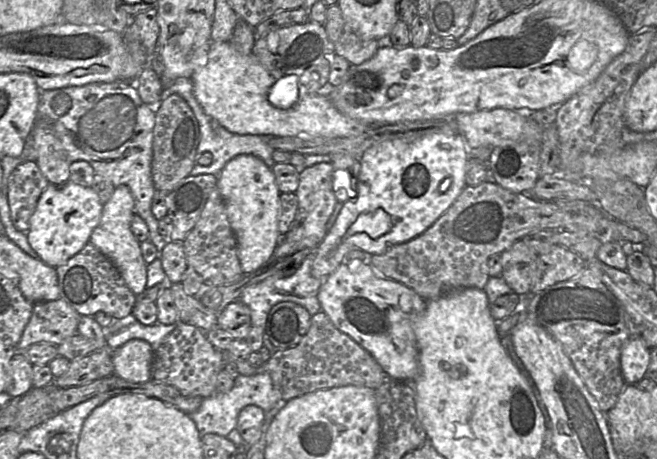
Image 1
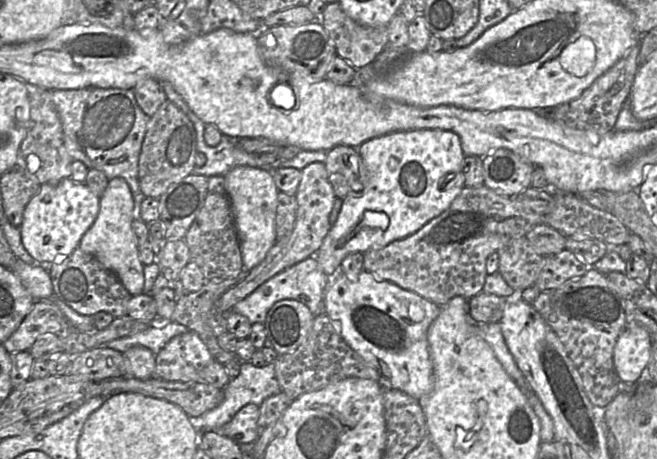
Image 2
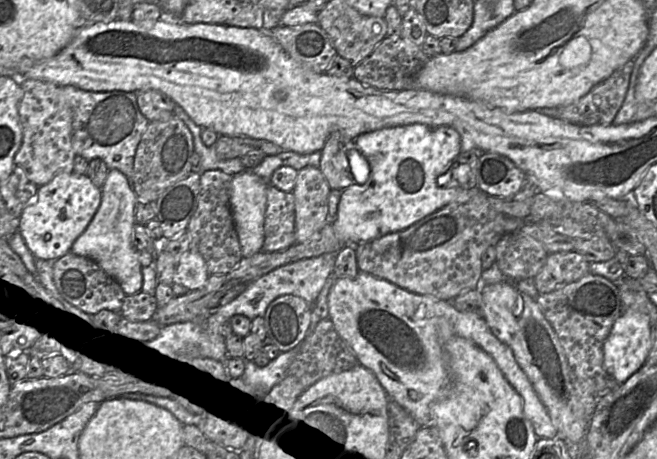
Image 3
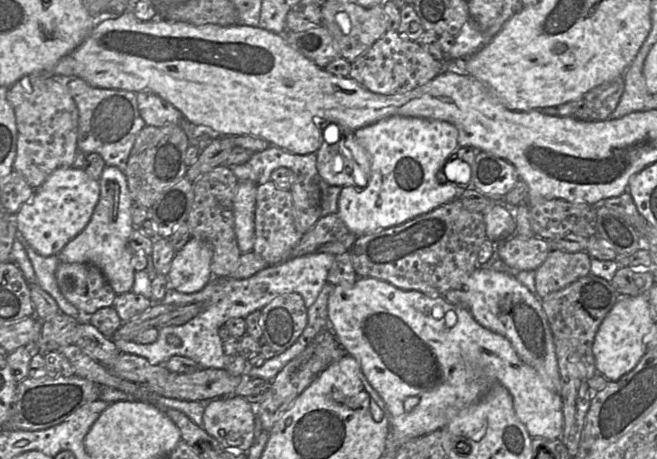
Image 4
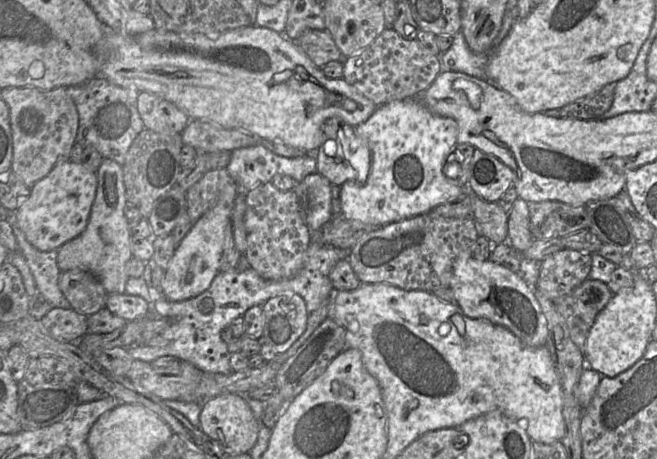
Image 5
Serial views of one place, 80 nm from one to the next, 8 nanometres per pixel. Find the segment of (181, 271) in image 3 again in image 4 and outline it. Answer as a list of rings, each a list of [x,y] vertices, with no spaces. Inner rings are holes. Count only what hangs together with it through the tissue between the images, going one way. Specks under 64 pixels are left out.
[[[191,237],[172,260],[167,274],[167,290],[192,294],[204,289],[213,278],[210,269],[212,256],[212,249],[207,243]]]

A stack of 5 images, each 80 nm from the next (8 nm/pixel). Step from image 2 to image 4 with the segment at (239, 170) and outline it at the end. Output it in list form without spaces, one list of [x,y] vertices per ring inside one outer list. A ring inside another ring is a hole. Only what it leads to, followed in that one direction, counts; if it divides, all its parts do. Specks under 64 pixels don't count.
[[[250,180],[238,181],[234,198],[234,229],[239,250],[251,252],[255,243],[255,207],[257,185]]]

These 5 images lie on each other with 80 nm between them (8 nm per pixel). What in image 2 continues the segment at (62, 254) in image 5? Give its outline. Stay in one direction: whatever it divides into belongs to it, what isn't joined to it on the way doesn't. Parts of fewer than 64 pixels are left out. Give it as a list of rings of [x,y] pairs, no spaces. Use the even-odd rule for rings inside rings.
[[[121,177],[109,180],[100,197],[98,215],[82,236],[78,248],[94,255],[102,265],[112,271],[132,295],[140,295],[144,288],[144,264],[139,258],[139,246],[132,230],[134,199],[128,183]]]

